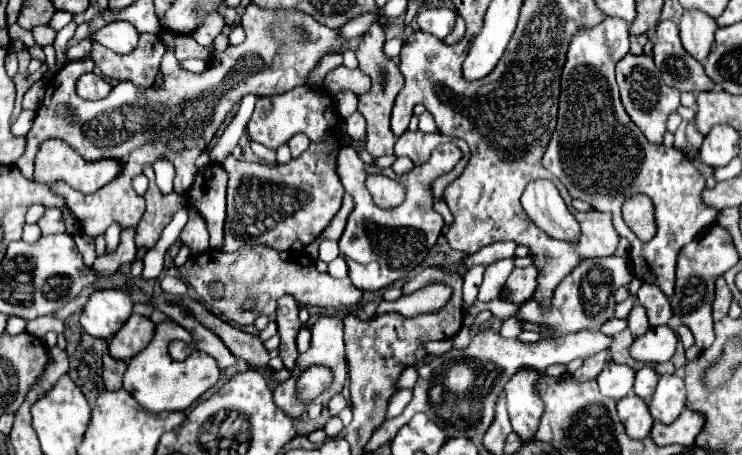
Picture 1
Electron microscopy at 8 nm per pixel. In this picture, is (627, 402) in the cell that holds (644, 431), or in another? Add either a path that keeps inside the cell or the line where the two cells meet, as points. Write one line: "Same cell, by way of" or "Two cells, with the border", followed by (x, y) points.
Same cell, by way of (644, 426)

